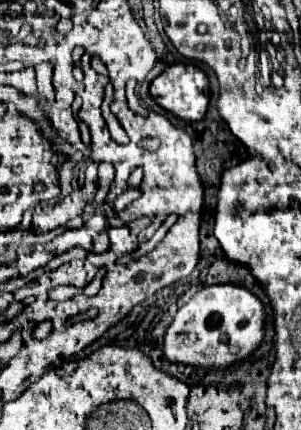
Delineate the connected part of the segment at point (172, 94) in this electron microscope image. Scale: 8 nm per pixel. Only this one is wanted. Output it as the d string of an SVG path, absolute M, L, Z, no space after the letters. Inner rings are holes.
M170 64L152 80L150 94L164 110L196 122L204 118L208 108L208 78L192 64Z

